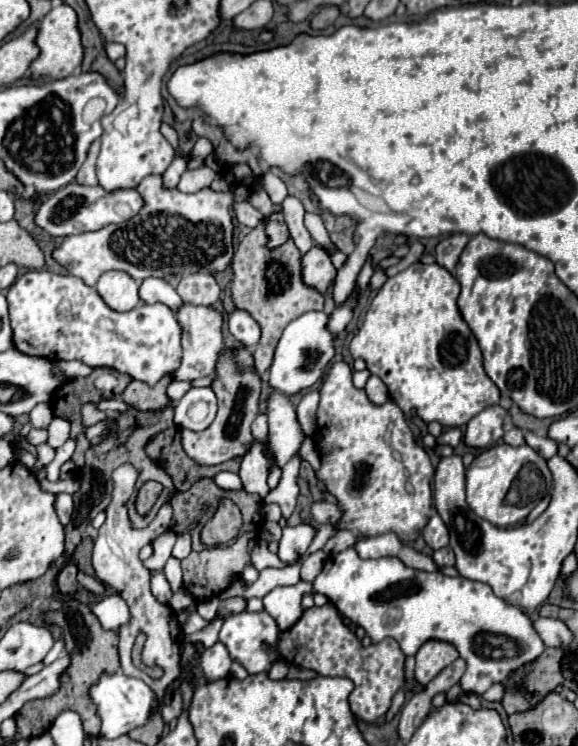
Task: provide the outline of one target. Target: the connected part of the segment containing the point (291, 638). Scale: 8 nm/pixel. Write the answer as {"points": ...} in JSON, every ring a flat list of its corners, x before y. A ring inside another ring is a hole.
{"points":[[324,604,322,608,310,608,302,614,302,618,286,632,280,632,278,642,280,654,286,662,294,662,296,666,310,668,320,676,344,676,354,682,354,692,350,694,352,712,364,722,376,722,382,718,392,702,394,690,404,686,404,678,394,686,394,676,404,674,404,654,396,640,386,638,380,644,370,644,364,648,356,634,348,630,348,626,338,618,334,604]]}

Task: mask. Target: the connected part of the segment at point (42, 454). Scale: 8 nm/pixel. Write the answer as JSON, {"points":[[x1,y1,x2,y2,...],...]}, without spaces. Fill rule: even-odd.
{"points":[[47,443,36,446,36,464,34,464,34,468,30,468,32,474,38,474,38,470,49,464,52,458,54,458,54,450]]}

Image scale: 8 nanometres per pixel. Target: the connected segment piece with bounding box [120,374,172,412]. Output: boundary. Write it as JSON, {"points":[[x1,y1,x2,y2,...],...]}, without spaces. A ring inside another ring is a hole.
{"points":[[166,374,162,380,158,380,154,386,148,386,146,382,140,380,132,380,126,390,120,394,120,398,138,408,138,410,152,410,156,412,158,408,164,408,168,404,168,396,166,396,166,388,172,382,172,376]]}

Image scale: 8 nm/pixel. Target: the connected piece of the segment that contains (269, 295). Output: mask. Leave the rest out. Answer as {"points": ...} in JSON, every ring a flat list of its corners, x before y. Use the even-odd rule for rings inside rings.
{"points":[[258,224,242,238,230,262,230,270,234,272,234,306,246,310,262,328,262,340,254,350,254,366,262,378,268,376,268,368,284,328,308,310,322,310,324,304,324,296,302,280,302,252,296,248,296,244,288,238,282,246,268,248,266,242,268,236,264,224]]}

